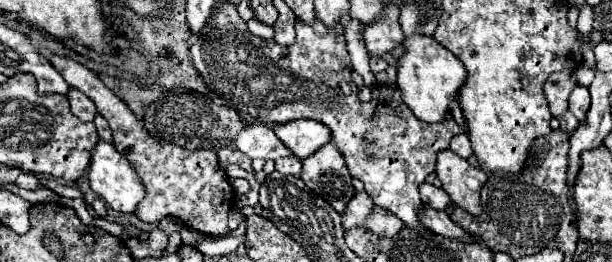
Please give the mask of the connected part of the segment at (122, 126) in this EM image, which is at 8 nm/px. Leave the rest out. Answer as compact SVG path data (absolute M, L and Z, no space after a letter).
M51 53L49 61L51 65L55 65L55 69L59 69L63 79L71 87L77 87L79 91L83 91L97 105L97 113L101 113L111 125L115 149L129 159L129 163L137 169L141 181L147 185L147 195L137 205L137 211L135 211L135 215L141 221L155 223L155 221L161 221L163 217L175 217L183 221L189 229L201 231L205 235L223 237L229 231L227 213L231 209L235 195L227 181L225 171L219 169L217 155L213 151L209 149L189 151L171 143L167 145L157 143L143 129L143 123L131 113L131 109L109 87L105 87L105 83L91 69L87 69L85 65L73 59L61 57L57 53Z

